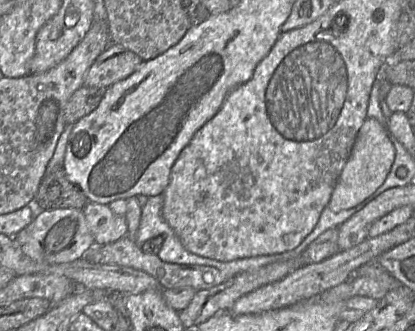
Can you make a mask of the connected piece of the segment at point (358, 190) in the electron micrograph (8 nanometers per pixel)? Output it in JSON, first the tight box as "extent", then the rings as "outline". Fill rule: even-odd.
{"extent":[327,118,395,212],"outline":[[[366,118],[351,154],[337,180],[327,205],[333,212],[350,209],[371,196],[385,181],[395,159],[395,148],[384,127],[374,118]]]}

